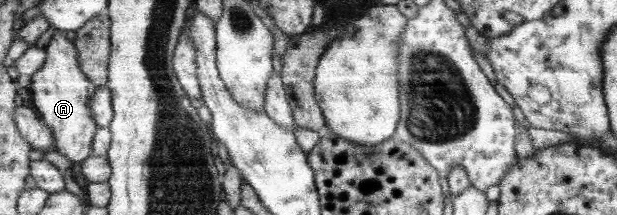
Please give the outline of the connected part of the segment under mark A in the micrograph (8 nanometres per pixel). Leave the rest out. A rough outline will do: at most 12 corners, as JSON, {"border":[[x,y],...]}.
{"border":[[56,30],[31,76],[33,106],[58,152],[82,164],[100,128],[97,86]]}

